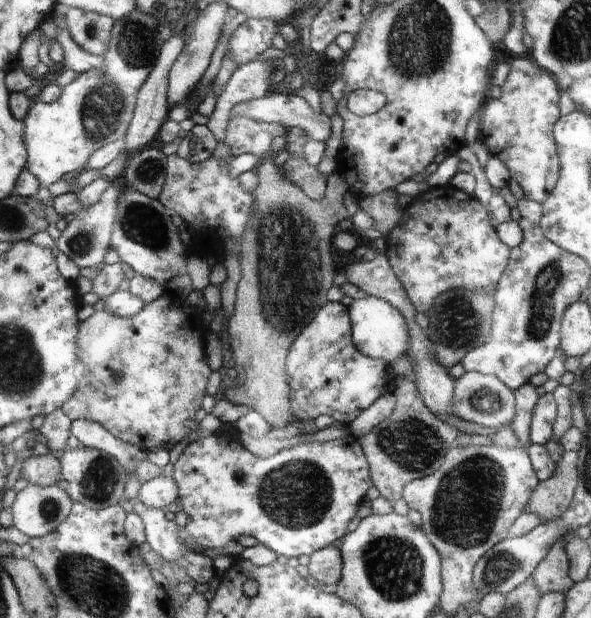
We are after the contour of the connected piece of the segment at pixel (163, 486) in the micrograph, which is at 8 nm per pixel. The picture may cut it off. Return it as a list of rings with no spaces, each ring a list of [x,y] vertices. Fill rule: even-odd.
[[[161,474],[143,482],[136,501],[171,514],[180,502],[180,486],[173,477]]]

